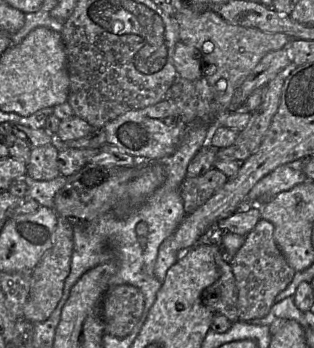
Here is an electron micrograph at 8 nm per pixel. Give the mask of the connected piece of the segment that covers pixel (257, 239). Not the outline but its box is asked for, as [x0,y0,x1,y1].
[229,219,295,322]

